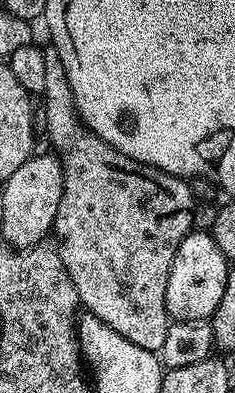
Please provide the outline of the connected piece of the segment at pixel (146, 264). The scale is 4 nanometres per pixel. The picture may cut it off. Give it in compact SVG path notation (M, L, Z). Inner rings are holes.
M51 44L45 45L43 52L46 56L46 88L42 95L42 126L48 129L51 149L58 155L64 173L62 200L58 204L54 227L55 249L59 250L62 264L80 297L80 306L87 313L114 328L118 336L126 336L130 344L159 352L170 325L166 308L166 280L170 276L170 264L174 264L178 244L182 244L182 240L194 229L191 188L183 178L130 160L88 129L76 111L74 92L70 92L70 80L66 80L66 68L62 68L62 56L58 56L56 47Z

